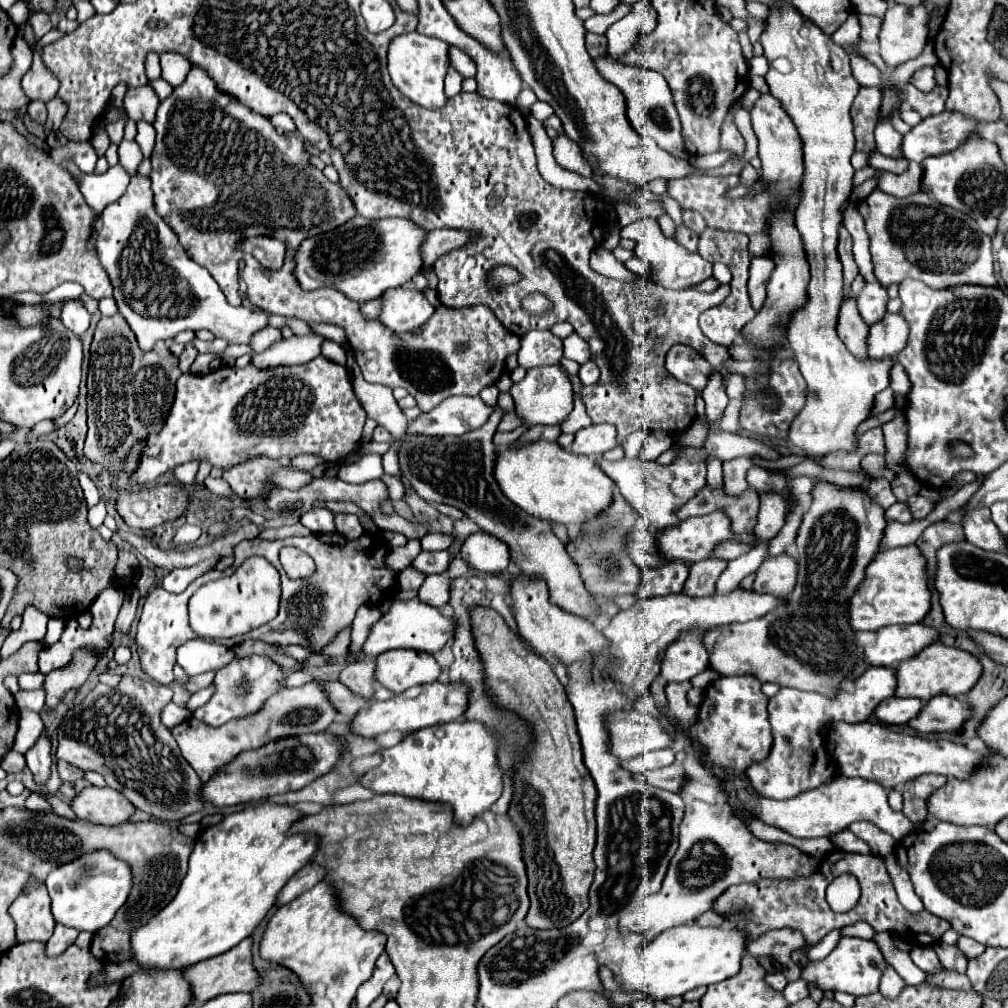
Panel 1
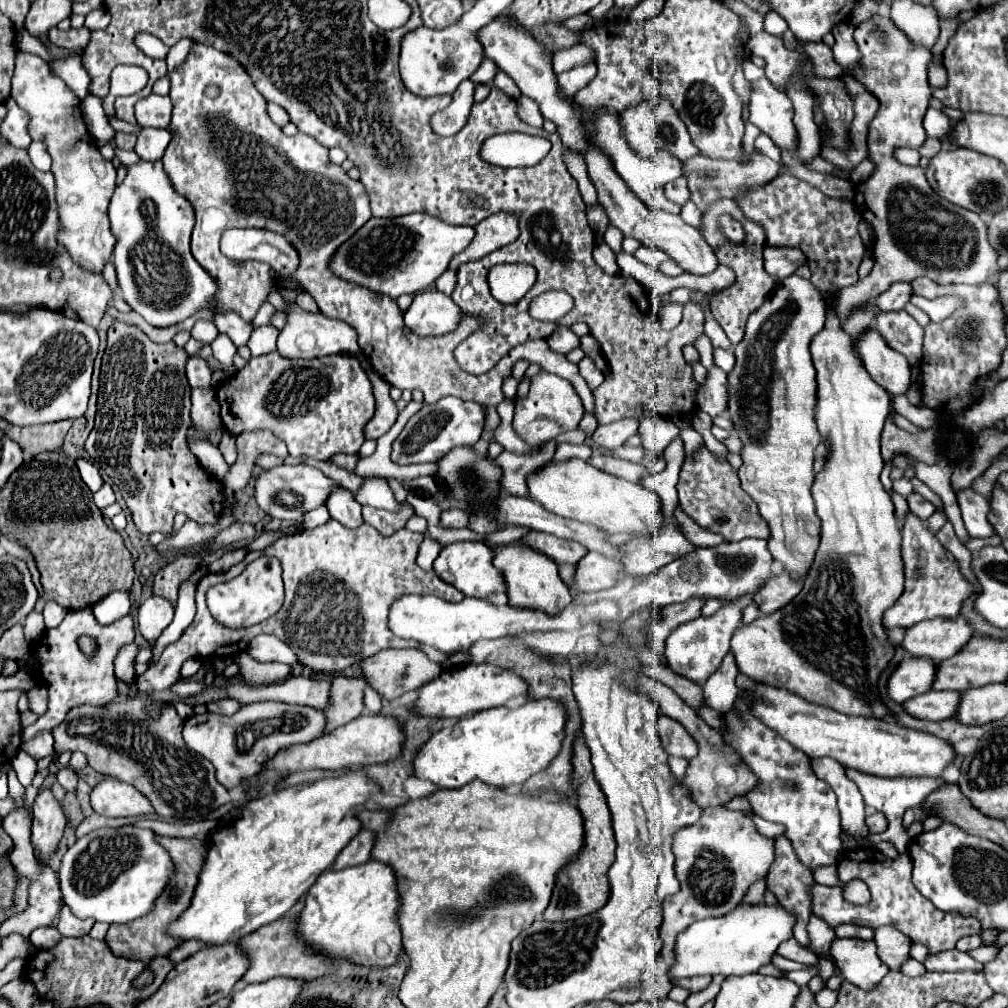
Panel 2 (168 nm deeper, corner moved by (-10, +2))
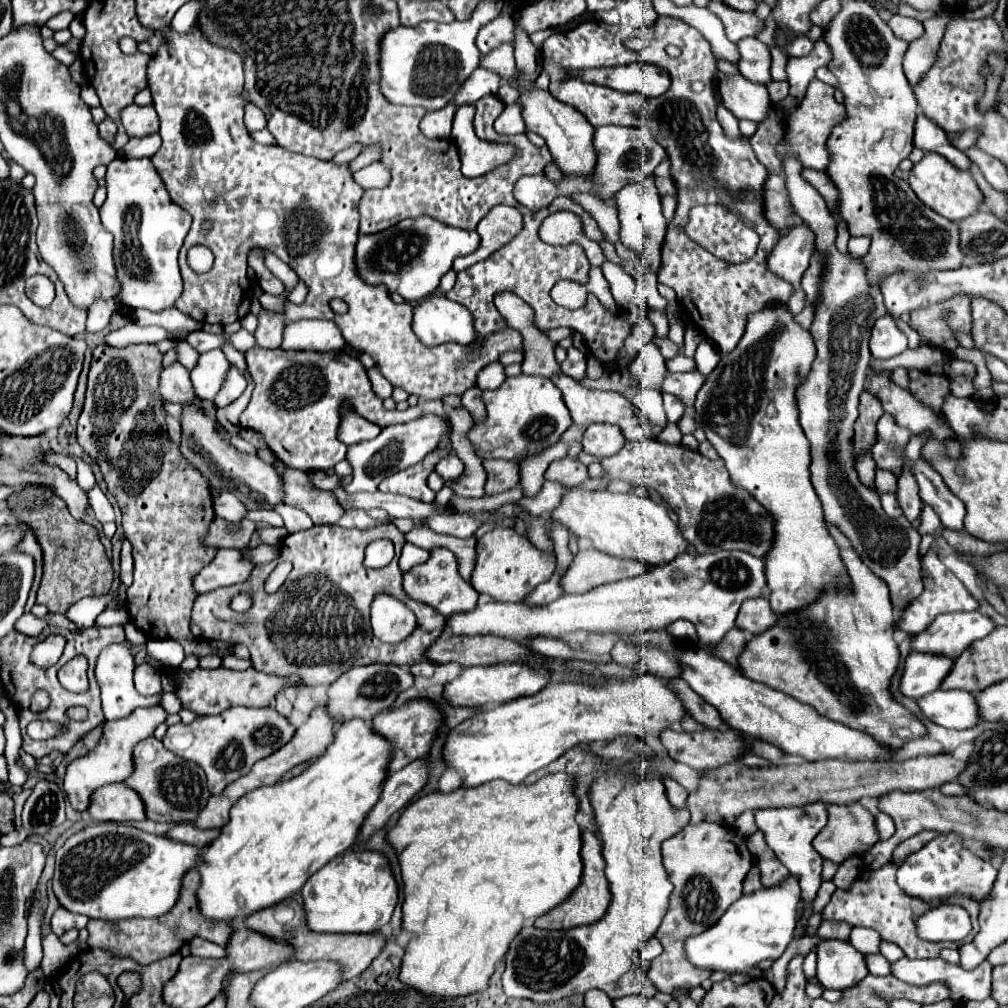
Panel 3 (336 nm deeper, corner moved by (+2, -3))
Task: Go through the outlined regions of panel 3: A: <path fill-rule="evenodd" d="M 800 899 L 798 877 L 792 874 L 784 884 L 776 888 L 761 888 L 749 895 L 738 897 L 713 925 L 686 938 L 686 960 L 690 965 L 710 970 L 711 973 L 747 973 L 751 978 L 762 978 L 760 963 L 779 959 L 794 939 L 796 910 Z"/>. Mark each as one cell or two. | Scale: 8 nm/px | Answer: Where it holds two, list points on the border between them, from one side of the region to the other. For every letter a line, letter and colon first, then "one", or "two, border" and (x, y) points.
A: one

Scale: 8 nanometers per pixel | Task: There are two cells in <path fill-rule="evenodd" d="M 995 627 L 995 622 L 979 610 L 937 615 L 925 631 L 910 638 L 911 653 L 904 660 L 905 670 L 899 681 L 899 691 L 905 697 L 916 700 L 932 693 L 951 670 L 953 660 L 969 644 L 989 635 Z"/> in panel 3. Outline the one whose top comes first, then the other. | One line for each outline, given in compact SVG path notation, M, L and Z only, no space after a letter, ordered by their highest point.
M979 610L937 615L925 631L910 638L911 652L955 660L969 644L989 635L995 627L995 622Z
M911 652L904 660L905 670L899 681L899 691L909 699L919 700L932 693L951 670L953 658Z

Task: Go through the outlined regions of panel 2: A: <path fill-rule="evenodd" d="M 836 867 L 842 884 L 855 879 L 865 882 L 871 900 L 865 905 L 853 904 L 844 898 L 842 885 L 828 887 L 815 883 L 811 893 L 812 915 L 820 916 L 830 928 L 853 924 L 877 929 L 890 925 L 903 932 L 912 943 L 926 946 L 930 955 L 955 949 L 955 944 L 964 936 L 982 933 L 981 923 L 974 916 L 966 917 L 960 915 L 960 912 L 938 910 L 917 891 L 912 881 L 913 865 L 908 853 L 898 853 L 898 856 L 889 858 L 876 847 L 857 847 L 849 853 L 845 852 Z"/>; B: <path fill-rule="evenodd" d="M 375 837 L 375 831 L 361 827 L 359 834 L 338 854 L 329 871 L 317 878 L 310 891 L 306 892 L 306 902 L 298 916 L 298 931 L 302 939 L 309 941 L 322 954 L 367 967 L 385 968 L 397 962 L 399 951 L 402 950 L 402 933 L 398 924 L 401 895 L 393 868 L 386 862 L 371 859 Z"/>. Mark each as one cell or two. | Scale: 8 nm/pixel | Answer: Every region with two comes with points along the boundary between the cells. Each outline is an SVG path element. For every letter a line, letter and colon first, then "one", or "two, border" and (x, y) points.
A: one
B: two, border (370, 859), (362, 863), (330, 869)

